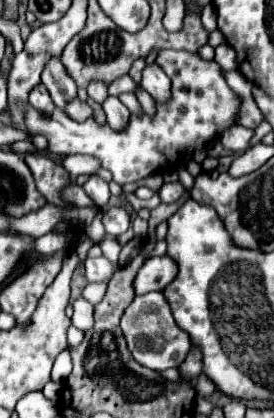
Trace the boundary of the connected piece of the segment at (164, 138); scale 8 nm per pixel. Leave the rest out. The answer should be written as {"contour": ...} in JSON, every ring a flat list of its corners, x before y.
{"contour":[[161,50,157,60,159,66,163,66,165,74,171,78,171,100,165,104,157,104,157,116,149,118,147,114,143,114,141,118,131,116,129,124,125,130,113,132,107,124,99,126,95,120,87,120,87,122,75,122,71,120,63,110,53,110,51,114,43,114,37,108,33,108,29,102,23,104,23,120,25,120,25,128,29,130,31,136,43,134,49,140,49,152,51,154,61,154,61,156,69,156,69,154,89,154,101,160,101,166,107,168,113,174,113,180,117,184,129,184,129,182,137,182,145,176,151,174,167,174,171,170,175,170,179,166,179,156,185,150,197,150,197,148,205,148,207,142,221,138,221,134,235,124,235,114,239,112,239,98,231,92,231,88,227,86,221,68,217,66,217,62,207,62,203,58,199,58,197,54,185,52,185,50]]}

